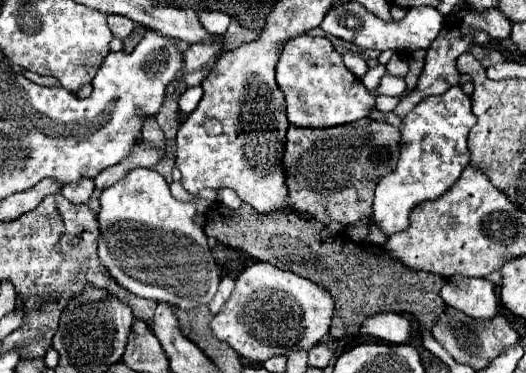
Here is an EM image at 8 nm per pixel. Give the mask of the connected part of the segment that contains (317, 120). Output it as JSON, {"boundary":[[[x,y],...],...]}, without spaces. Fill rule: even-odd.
{"boundary":[[[310,34],[296,36],[284,44],[276,66],[276,82],[286,94],[286,114],[290,124],[316,128],[340,126],[360,120],[368,116],[370,108],[374,108],[374,98],[378,94],[400,96],[406,90],[404,78],[396,78],[386,72],[382,76],[382,86],[378,86],[376,94],[370,94],[366,86],[344,66],[342,56],[334,50],[330,40]]]}

